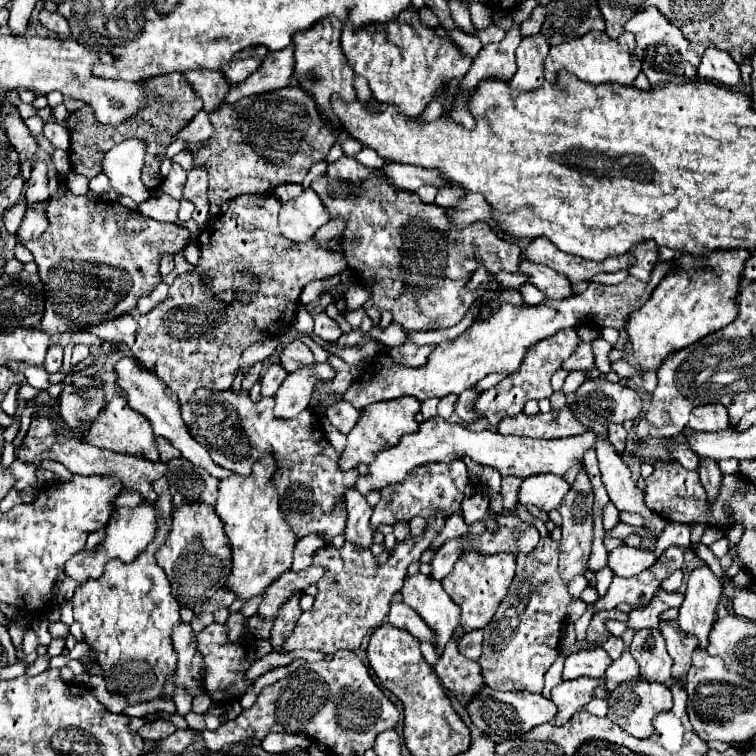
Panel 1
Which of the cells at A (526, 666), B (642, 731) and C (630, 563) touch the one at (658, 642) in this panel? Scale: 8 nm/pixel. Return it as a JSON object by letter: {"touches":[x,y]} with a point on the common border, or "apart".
{"A":"apart","B":{"touches":[654,681]},"C":"apart"}

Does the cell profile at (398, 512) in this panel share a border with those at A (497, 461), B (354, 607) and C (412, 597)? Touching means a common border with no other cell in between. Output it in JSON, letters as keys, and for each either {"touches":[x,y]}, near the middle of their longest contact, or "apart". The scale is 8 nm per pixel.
{"A":{"touches":[420,465]},"B":{"touches":[438,510]},"C":"apart"}

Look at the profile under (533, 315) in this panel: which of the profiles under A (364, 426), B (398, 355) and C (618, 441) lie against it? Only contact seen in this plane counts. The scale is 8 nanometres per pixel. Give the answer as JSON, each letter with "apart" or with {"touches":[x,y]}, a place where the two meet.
{"A":{"touches":[393,398]},"B":{"touches":[407,365]},"C":"apart"}

